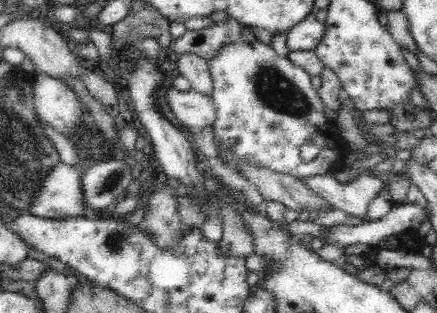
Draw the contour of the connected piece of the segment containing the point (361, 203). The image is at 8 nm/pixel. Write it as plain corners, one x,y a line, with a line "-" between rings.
329,174
304,178
308,189
315,191
335,209
366,221
368,204
381,192
384,183
370,174
358,174
357,180
346,181

